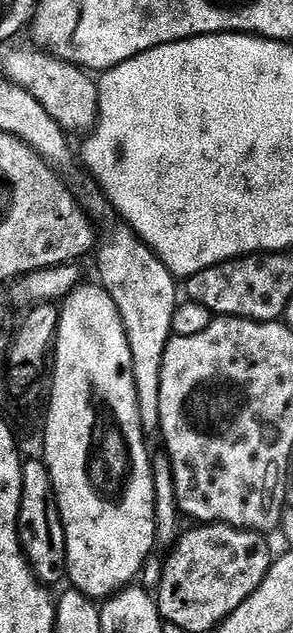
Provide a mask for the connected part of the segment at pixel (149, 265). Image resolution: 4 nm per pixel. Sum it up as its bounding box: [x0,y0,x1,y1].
[96,225,178,437]

